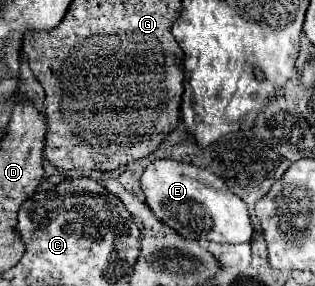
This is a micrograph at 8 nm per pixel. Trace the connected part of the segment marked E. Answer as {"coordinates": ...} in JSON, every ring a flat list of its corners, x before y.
{"coordinates":[[155,160,141,178,141,188,151,212,177,230,183,238,209,242,251,242,253,226,247,204,233,194,227,184,199,166,181,164,175,160]]}

